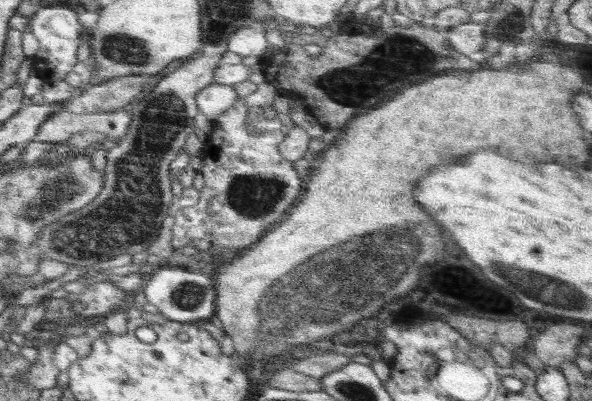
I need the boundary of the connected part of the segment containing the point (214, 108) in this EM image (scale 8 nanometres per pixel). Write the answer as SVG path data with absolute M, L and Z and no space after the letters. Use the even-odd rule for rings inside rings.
M213 82L208 87L201 89L196 95L199 113L211 120L217 120L236 103L240 96L229 85Z

